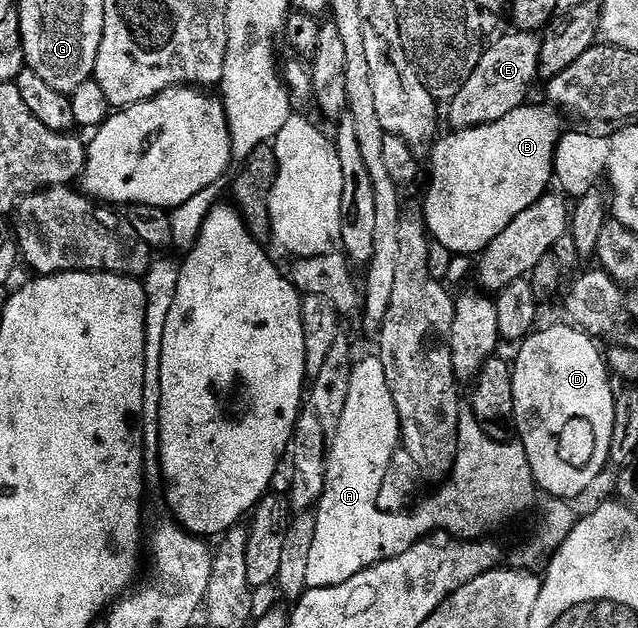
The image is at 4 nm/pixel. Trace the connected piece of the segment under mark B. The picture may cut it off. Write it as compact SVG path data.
M531 105L518 106L509 112L509 116L501 116L501 120L496 122L472 126L469 130L455 130L447 135L444 133L432 145L429 151L431 183L427 186L421 213L427 223L428 235L449 248L452 256L482 254L494 238L501 236L501 232L505 232L521 212L525 212L525 208L548 193L547 185L552 185L555 172L555 149L565 127L558 118L560 115L550 105Z

